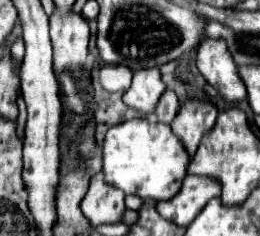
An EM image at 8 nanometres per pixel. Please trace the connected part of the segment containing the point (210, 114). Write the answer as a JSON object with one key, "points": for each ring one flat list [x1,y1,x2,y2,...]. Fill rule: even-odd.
{"points":[[196,97,184,101,182,107,178,109,176,119,172,119,172,131,182,139,190,157,194,157,202,135,212,129,216,117,218,117,216,105]]}

